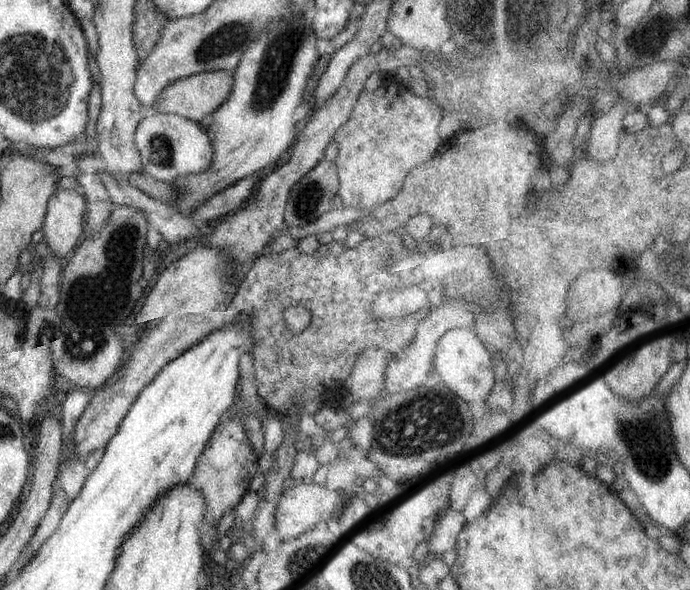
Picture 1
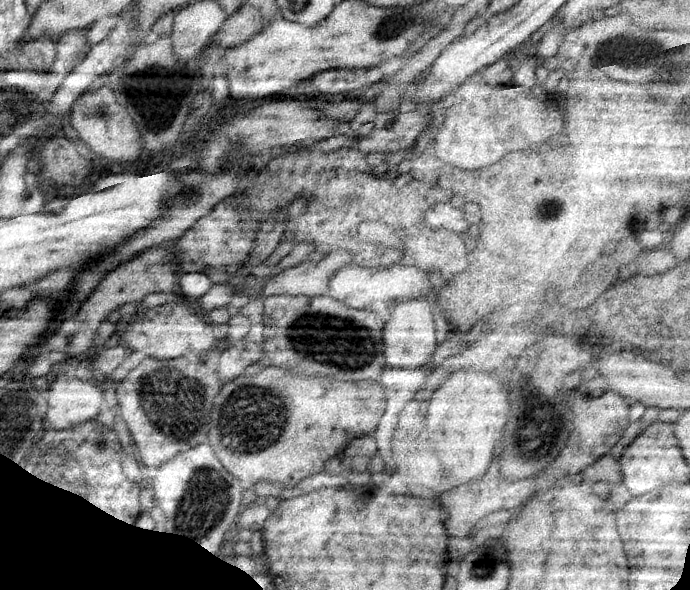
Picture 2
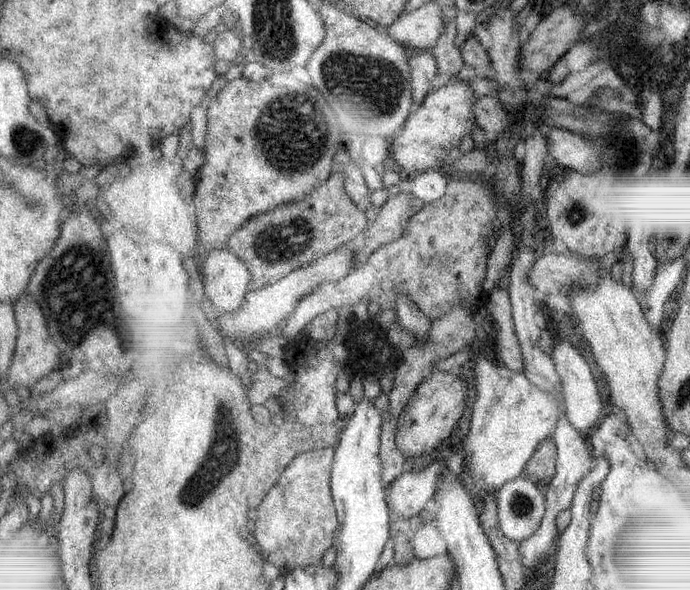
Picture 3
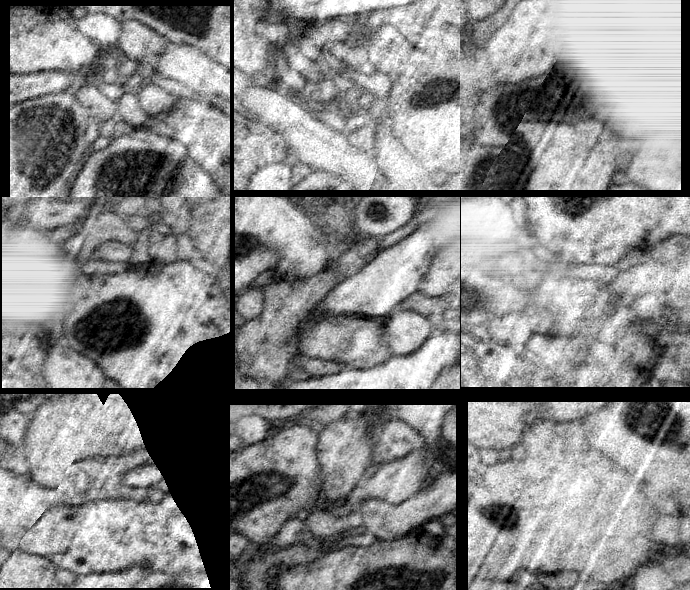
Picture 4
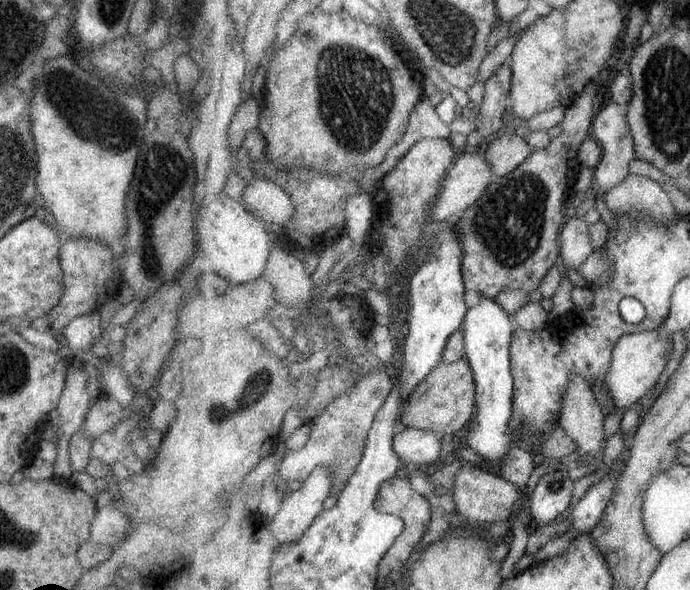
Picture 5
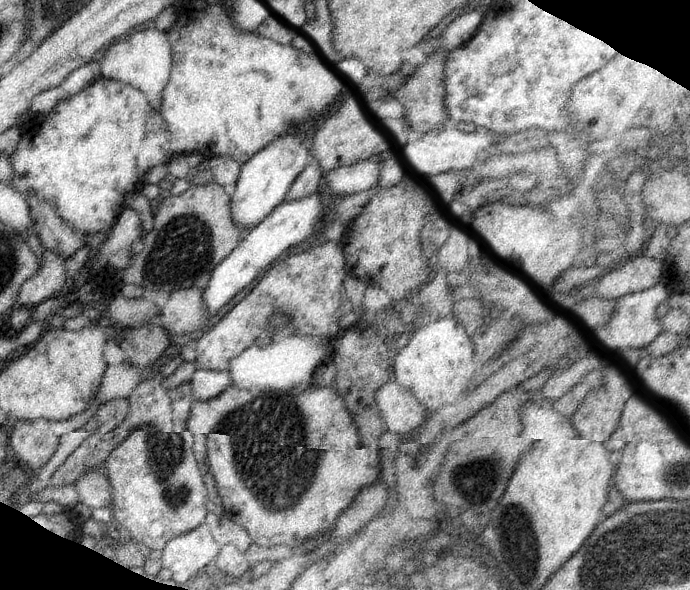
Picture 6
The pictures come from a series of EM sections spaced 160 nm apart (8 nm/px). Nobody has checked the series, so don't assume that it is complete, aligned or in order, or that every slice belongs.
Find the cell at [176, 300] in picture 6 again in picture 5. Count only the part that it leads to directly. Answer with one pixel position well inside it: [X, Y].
[465, 184]

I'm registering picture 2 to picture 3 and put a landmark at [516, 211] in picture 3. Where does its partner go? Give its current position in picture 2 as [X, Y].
[136, 211]

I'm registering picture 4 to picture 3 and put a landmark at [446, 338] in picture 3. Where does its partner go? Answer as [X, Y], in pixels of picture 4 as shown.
[245, 351]

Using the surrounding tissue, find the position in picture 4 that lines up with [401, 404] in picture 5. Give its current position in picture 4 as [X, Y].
[386, 383]

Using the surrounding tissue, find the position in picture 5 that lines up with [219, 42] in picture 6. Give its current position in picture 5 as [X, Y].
[594, 413]

